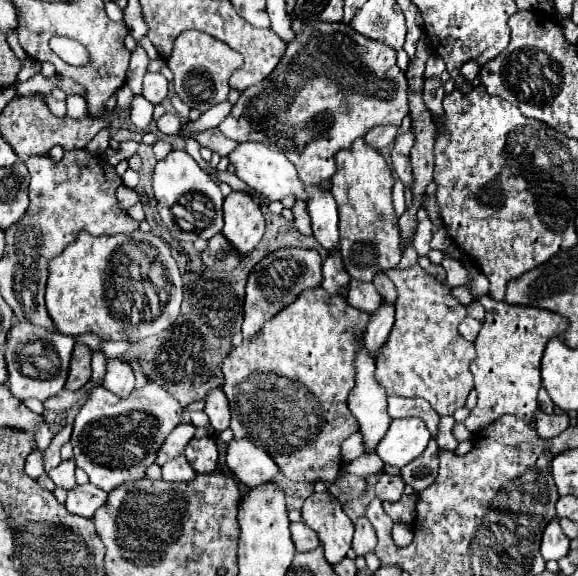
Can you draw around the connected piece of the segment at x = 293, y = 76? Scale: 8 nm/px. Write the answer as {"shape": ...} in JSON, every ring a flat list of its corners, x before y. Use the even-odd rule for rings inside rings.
{"shape":[[293,16,297,38,287,44,287,52,279,66,257,86,241,92,231,114,219,124,219,130,237,142,261,142,281,150,299,172,305,186,323,182,335,172,335,152,349,148,357,136,365,136,377,124,401,124,407,108,407,80,397,68,395,50,377,40,369,40,353,32,345,22,307,24]]}

